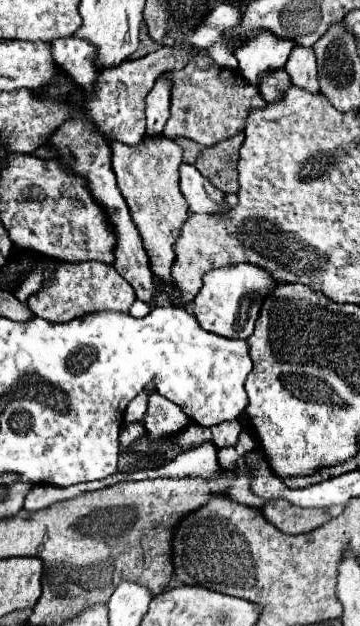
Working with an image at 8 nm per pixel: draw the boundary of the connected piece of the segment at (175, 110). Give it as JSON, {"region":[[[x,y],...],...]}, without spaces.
{"region":[[[205,53],[195,55],[181,71],[173,71],[171,81],[173,81],[171,117],[169,117],[163,133],[169,139],[175,139],[175,137],[193,139],[203,147],[211,147],[223,139],[229,139],[229,137],[241,133],[249,111],[261,109],[267,103],[281,99],[283,91],[291,83],[285,69],[277,69],[277,71],[263,73],[255,87],[255,85],[247,83],[239,71],[231,71],[231,69],[223,69],[223,67],[215,65],[213,59],[207,57]]]}

